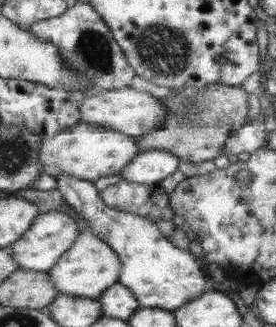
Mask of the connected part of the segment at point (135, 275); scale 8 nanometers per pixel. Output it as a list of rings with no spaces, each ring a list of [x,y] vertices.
[[[62,173],[58,175],[57,187],[74,212],[82,215],[87,225],[86,230],[97,234],[119,252],[123,260],[119,282],[135,292],[139,306],[172,311],[207,291],[210,278],[206,274],[205,264],[199,263],[188,249],[178,248],[169,241],[155,223],[107,205],[94,181]]]

